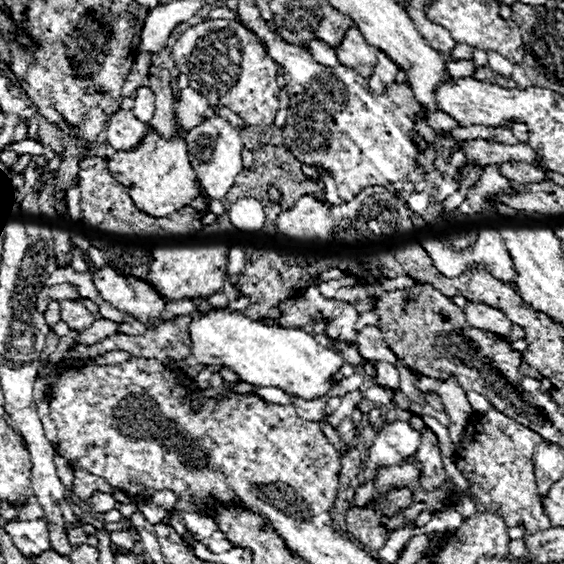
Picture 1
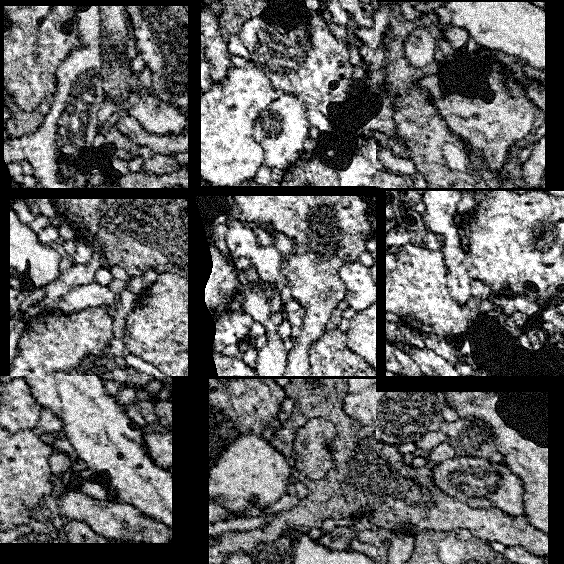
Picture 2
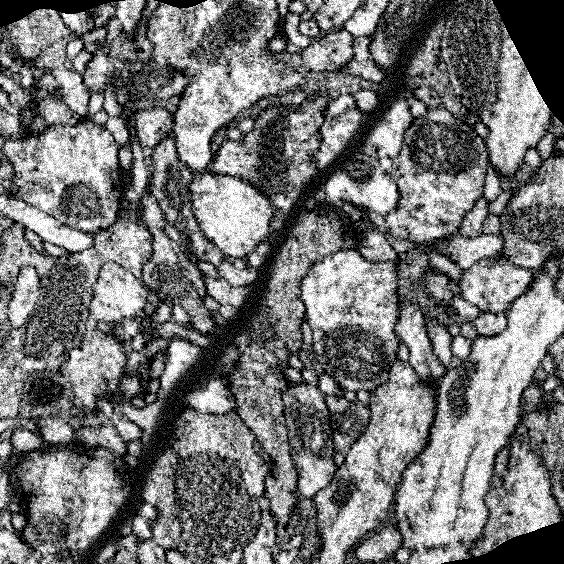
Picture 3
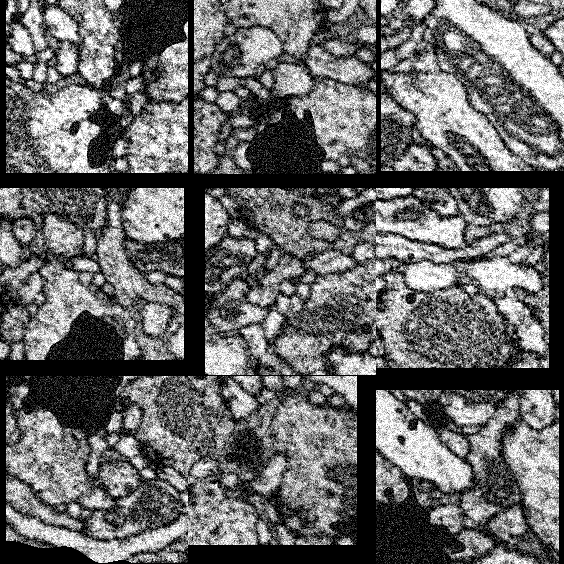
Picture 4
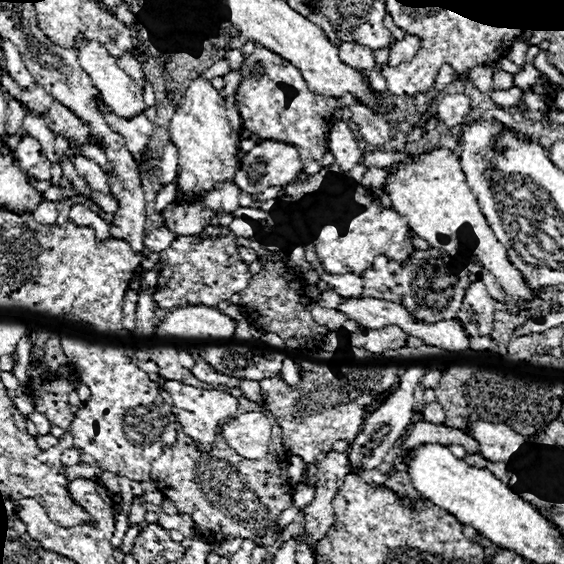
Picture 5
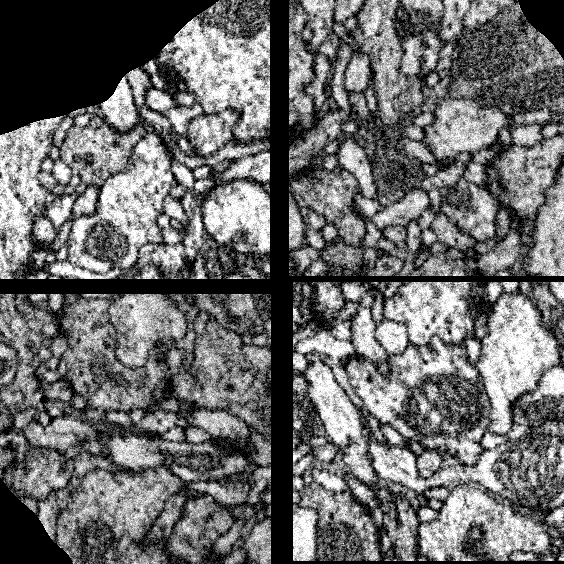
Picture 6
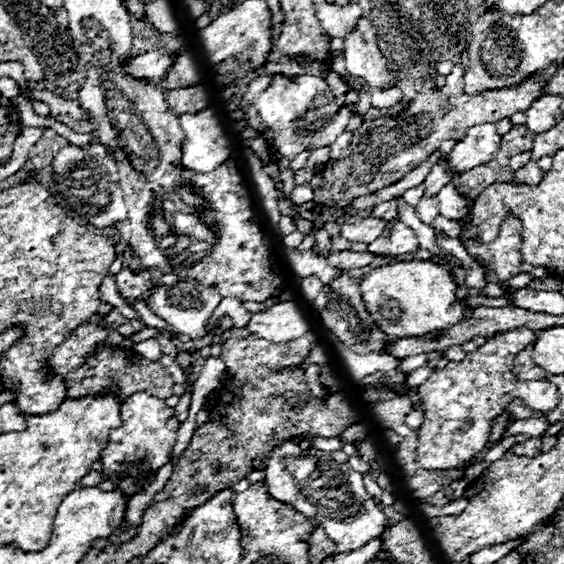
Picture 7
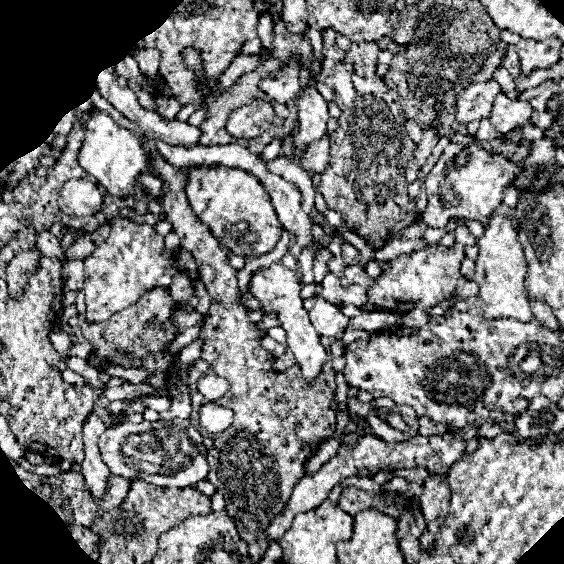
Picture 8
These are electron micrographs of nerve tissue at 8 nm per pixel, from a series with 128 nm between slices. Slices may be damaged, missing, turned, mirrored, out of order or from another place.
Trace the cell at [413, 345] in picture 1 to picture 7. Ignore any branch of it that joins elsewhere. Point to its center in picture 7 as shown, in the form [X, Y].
[123, 373]

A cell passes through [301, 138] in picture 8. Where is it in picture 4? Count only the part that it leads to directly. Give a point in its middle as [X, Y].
[57, 21]

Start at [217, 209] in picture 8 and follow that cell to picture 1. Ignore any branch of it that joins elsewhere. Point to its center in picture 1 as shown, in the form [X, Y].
[190, 257]

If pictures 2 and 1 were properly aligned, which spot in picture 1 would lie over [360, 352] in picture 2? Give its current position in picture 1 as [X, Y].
[122, 182]

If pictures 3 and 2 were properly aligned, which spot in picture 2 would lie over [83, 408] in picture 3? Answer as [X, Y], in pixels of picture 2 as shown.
[508, 122]

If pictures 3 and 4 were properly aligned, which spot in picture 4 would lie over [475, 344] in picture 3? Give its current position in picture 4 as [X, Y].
[424, 22]

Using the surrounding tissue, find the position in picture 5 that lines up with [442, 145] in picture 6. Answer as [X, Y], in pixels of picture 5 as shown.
[212, 149]

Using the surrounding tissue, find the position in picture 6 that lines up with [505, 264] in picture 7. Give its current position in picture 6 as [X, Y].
[220, 123]

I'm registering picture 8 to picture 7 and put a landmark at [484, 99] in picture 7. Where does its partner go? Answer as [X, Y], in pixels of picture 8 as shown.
[343, 43]

